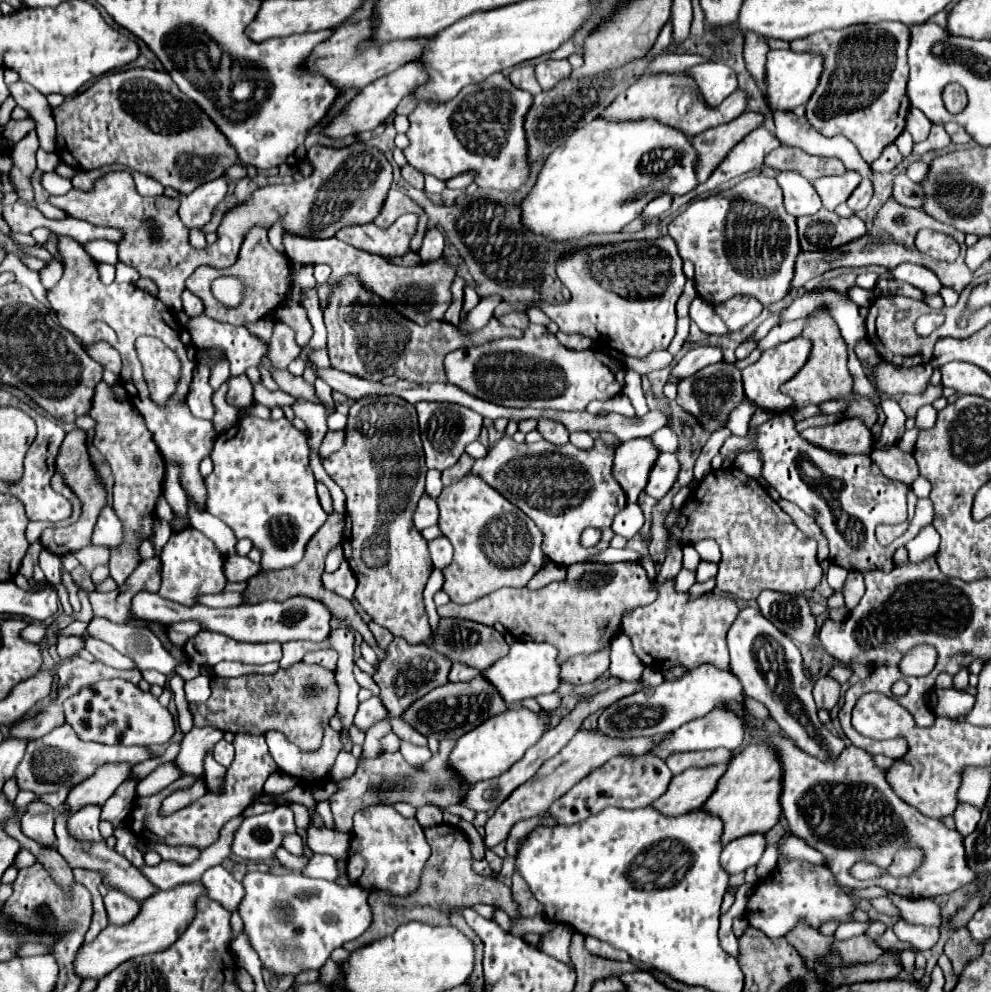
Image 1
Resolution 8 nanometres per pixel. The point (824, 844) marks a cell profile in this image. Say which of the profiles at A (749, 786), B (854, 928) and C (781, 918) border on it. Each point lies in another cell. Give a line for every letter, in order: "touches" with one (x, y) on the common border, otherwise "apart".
A: touches (783, 771)
B: apart
C: touches (835, 879)

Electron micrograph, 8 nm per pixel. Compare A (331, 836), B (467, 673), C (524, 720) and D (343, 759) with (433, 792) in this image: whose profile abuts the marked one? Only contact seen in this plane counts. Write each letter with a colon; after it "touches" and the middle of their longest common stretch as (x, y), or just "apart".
A: touches (341, 831)
B: apart
C: touches (453, 767)
D: touches (349, 775)

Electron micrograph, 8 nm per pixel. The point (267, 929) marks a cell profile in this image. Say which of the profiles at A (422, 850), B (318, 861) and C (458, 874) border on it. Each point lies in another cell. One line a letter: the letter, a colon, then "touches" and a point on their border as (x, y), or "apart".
A: touches (360, 887)
B: touches (316, 878)
C: touches (371, 916)

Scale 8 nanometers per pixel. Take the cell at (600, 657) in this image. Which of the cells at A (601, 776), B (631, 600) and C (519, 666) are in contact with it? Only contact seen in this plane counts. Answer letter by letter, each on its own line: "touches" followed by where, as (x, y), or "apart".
A: apart
B: touches (585, 653)
C: touches (561, 673)

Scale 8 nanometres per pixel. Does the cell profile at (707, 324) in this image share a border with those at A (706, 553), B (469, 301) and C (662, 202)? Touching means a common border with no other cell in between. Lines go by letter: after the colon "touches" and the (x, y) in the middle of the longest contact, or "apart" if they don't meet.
A: apart
B: apart
C: apart

